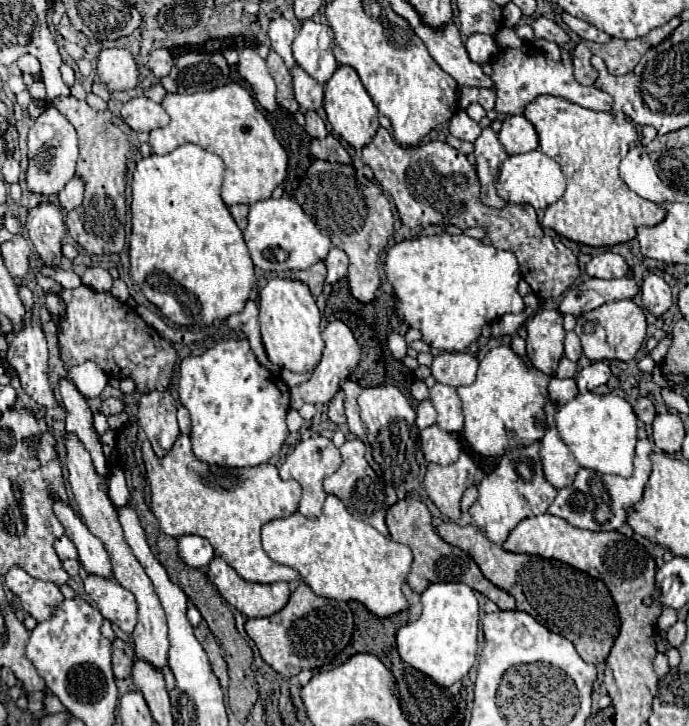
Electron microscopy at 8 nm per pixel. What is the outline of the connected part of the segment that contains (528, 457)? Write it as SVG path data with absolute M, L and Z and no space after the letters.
M539 442L521 448L521 450L513 450L509 454L505 454L497 468L485 476L481 480L479 486L479 498L471 508L469 514L473 518L473 526L491 542L495 544L503 544L509 536L509 532L523 520L529 516L537 516L547 512L549 504L555 500L557 490L545 480L543 476L543 468L541 468L541 460L539 460Z

